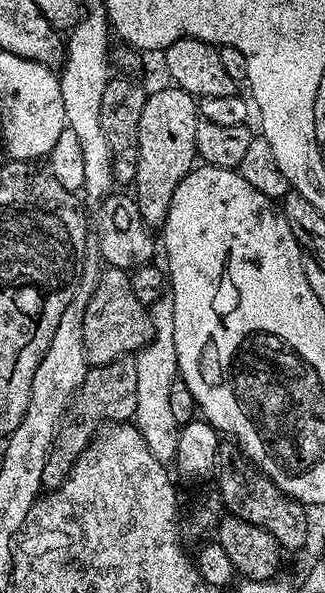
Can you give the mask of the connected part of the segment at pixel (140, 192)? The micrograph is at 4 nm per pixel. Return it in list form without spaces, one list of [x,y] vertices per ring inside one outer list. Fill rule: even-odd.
[[[175,86],[160,88],[156,93],[149,95],[144,102],[142,118],[138,122],[138,170],[134,181],[134,199],[138,210],[142,214],[144,223],[149,226],[163,225],[166,214],[170,210],[170,202],[174,198],[174,190],[178,190],[178,182],[187,172],[192,171],[197,163],[196,154],[196,122],[198,119],[197,97],[190,95],[186,90]]]

